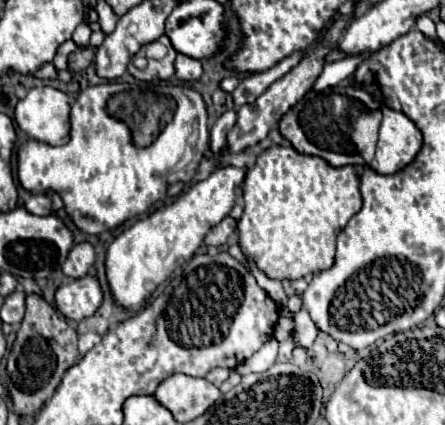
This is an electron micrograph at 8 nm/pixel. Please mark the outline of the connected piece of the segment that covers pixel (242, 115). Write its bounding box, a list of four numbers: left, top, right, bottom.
[226,45,328,153]

